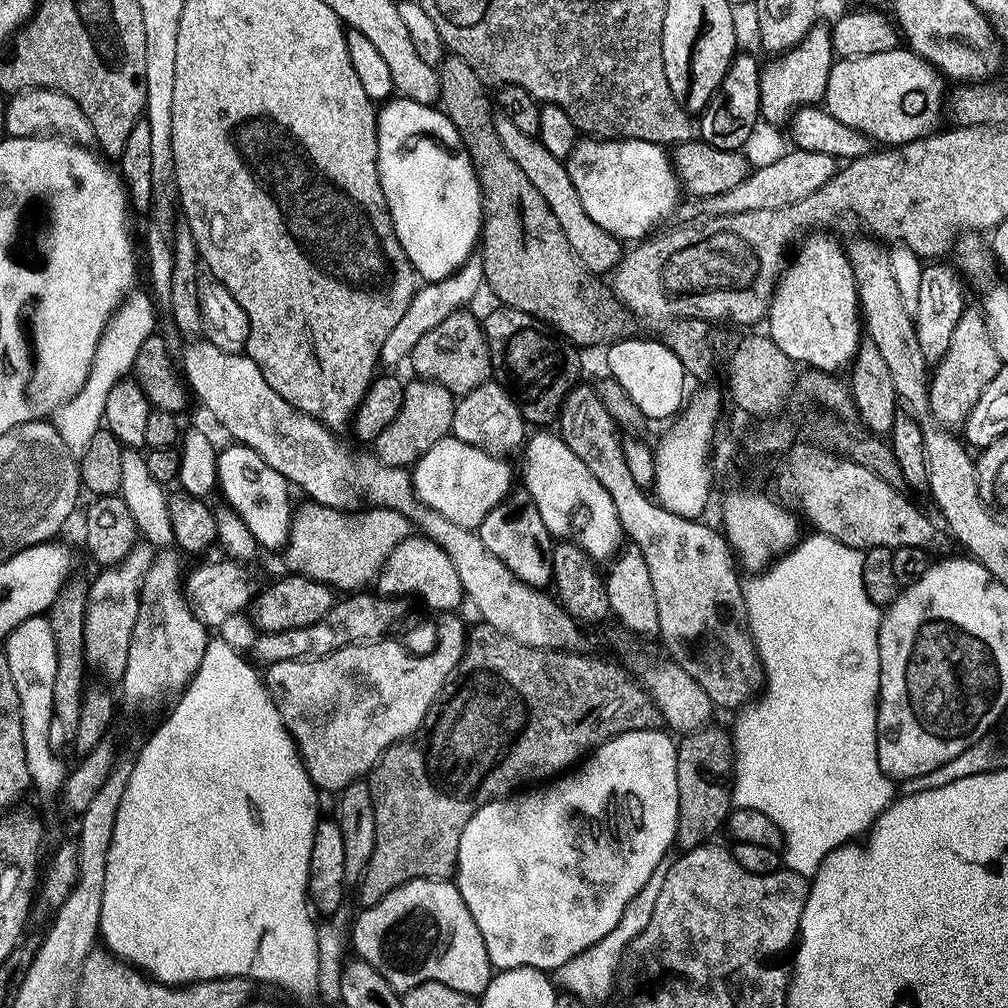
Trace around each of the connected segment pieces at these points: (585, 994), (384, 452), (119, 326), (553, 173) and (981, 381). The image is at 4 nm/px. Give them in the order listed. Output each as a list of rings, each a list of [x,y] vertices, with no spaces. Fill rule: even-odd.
[[[666,867],[656,868],[654,874],[650,874],[646,886],[642,886],[638,895],[630,898],[626,910],[622,910],[622,918],[618,918],[618,926],[614,926],[614,930],[610,930],[610,934],[606,934],[606,938],[594,942],[594,946],[582,950],[582,954],[570,958],[570,962],[566,962],[560,968],[555,969],[555,979],[558,984],[558,979],[560,979],[561,985],[559,984],[559,987],[567,995],[576,996],[585,1002],[604,999],[607,1001],[613,995],[616,973],[620,967],[622,954],[628,943],[634,938],[638,938],[638,934],[642,934],[642,930],[646,930],[646,922],[650,922],[650,914],[654,914],[654,906],[658,903],[658,894],[662,891],[662,881],[665,878]]]
[[[409,379],[405,383],[402,406],[394,422],[390,422],[390,426],[386,426],[386,430],[382,430],[374,442],[377,461],[386,468],[407,469],[415,465],[416,461],[424,457],[426,450],[434,446],[434,442],[451,433],[456,401],[457,397],[446,390],[446,386],[435,384],[433,380]]]
[[[138,290],[117,307],[100,335],[100,341],[92,359],[92,369],[82,390],[74,398],[67,400],[62,407],[56,409],[54,423],[69,452],[73,454],[83,452],[86,442],[94,438],[94,434],[102,427],[106,394],[110,394],[110,390],[117,381],[127,377],[133,371],[142,342],[146,342],[146,338],[150,338],[157,331],[152,304],[154,305],[153,299],[146,292],[144,294]]]
[[[502,114],[496,116],[496,129],[498,138],[502,138],[502,146],[506,146],[506,154],[510,154],[514,162],[518,162],[518,170],[522,170],[522,174],[526,174],[526,178],[534,182],[534,190],[538,190],[538,194],[546,198],[546,206],[554,210],[554,218],[558,218],[558,226],[562,226],[562,234],[566,234],[566,242],[570,242],[574,254],[578,254],[578,258],[588,267],[589,272],[611,273],[620,262],[621,241],[602,230],[602,226],[598,226],[598,222],[590,218],[586,206],[582,206],[582,198],[578,198],[578,190],[574,190],[567,163],[554,158],[554,154],[550,154],[550,150],[546,150],[536,136],[522,134],[522,130],[518,130],[518,126],[514,126],[514,122],[510,122]]]
[[[965,310],[962,318],[958,318],[958,326],[954,326],[954,335],[950,338],[950,346],[946,346],[946,354],[941,360],[935,361],[934,371],[930,376],[928,411],[931,419],[937,425],[943,426],[948,430],[955,429],[955,424],[956,427],[963,425],[965,418],[973,415],[976,405],[980,403],[982,390],[986,390],[986,386],[990,386],[990,382],[998,374],[1001,365],[998,354],[994,352],[994,348],[990,344],[990,336],[987,334],[985,319],[979,311]]]

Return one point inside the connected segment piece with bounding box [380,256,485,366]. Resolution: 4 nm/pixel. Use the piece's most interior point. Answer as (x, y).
(434, 301)

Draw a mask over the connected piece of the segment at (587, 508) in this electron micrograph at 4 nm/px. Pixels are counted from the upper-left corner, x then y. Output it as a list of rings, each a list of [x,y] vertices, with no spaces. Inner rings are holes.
[[[536,430],[533,436],[531,433],[527,437],[523,452],[528,465],[524,468],[523,487],[532,504],[538,506],[538,514],[542,514],[549,537],[577,544],[596,562],[607,556],[615,557],[622,548],[622,533],[618,510],[614,510],[610,494],[606,494],[602,482],[586,470],[586,462],[582,462],[555,431],[548,431],[552,430]]]

